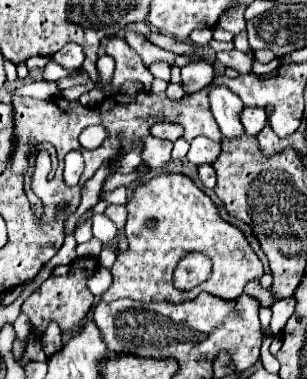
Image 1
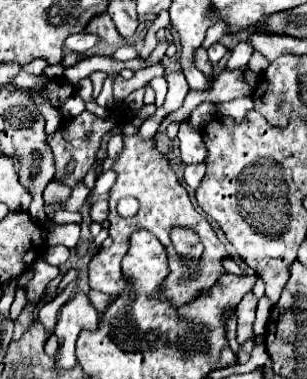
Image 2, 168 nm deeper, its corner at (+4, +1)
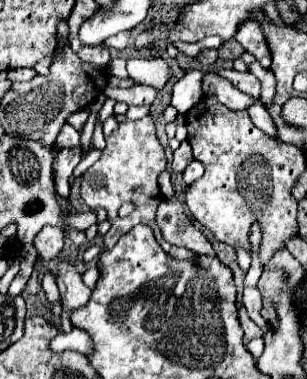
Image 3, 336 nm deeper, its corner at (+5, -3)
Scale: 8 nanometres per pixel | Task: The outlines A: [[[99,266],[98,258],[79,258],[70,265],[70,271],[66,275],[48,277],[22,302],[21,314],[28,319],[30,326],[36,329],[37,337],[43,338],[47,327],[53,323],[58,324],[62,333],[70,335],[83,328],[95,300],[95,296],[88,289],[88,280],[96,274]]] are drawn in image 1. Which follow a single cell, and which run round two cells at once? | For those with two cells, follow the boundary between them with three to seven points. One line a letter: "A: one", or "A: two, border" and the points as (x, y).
A: one

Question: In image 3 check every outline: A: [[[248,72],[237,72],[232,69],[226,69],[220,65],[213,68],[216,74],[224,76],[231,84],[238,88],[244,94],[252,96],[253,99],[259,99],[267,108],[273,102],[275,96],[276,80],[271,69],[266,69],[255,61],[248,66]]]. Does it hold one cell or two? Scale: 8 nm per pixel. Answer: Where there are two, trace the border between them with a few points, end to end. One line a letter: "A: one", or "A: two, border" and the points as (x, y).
A: two, border (248, 71), (259, 82), (260, 97)

